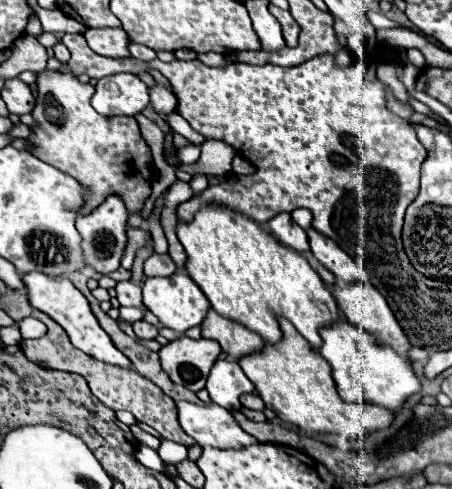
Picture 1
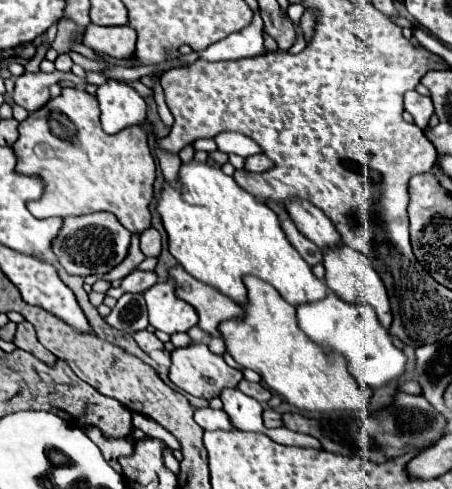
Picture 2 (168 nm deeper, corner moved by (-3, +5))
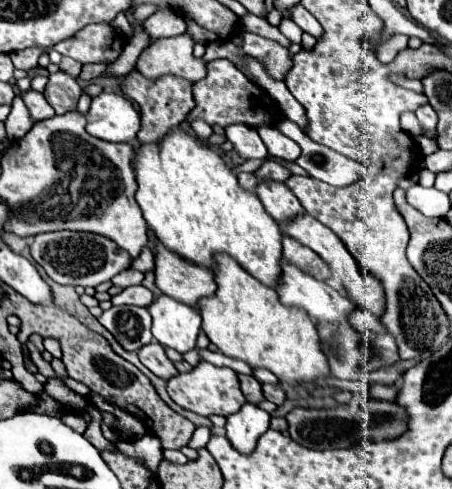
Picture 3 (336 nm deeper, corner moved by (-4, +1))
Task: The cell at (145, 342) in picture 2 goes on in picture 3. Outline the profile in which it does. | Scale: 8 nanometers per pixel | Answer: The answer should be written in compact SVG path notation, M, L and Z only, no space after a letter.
M152 341L152 343L144 345L142 349L138 349L138 359L140 359L154 375L158 375L158 377L162 377L162 379L170 379L170 377L174 377L174 375L178 373L176 367L172 365L172 361L166 357L162 345L156 343L156 341Z

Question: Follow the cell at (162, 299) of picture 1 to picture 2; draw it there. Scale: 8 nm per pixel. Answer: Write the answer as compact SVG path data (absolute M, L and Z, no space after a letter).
M171 281L155 283L145 293L145 301L149 309L149 325L167 335L187 333L199 321L195 309L175 297Z

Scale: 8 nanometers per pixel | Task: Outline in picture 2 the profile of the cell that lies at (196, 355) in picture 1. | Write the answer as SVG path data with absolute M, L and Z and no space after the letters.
M195 343L195 345L189 345L185 349L175 349L171 353L169 379L181 391L185 391L185 393L189 393L193 397L203 397L203 399L209 401L213 397L219 397L223 389L237 387L237 383L243 379L243 373L239 369L229 367L221 355L211 353L205 343Z

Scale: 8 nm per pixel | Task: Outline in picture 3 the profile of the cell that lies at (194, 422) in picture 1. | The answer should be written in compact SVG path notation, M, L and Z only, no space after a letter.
M198 427L198 429L194 431L194 435L192 435L190 447L192 447L192 449L204 447L204 445L208 443L208 439L210 439L210 429L208 429L208 427Z

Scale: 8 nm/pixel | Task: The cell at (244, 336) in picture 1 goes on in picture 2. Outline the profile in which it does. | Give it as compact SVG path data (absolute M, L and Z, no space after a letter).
M181 265L169 269L169 279L175 285L175 295L195 307L199 313L199 327L209 335L219 335L217 325L221 321L243 315L243 309L233 299L215 287L191 277Z

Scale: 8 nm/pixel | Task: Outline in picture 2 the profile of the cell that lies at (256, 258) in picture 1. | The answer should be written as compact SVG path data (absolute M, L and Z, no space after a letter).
M193 159L191 163L181 163L179 179L175 183L163 183L157 201L157 213L169 237L169 253L185 267L185 271L191 273L195 279L217 287L221 293L235 299L239 305L245 303L245 285L241 281L243 275L255 275L271 283L291 305L309 303L325 297L327 293L325 283L319 281L311 273L311 267L295 253L295 249L291 249L291 243L287 241L279 225L279 217L251 193L241 189L235 179L227 177L219 167L199 163L197 159Z

